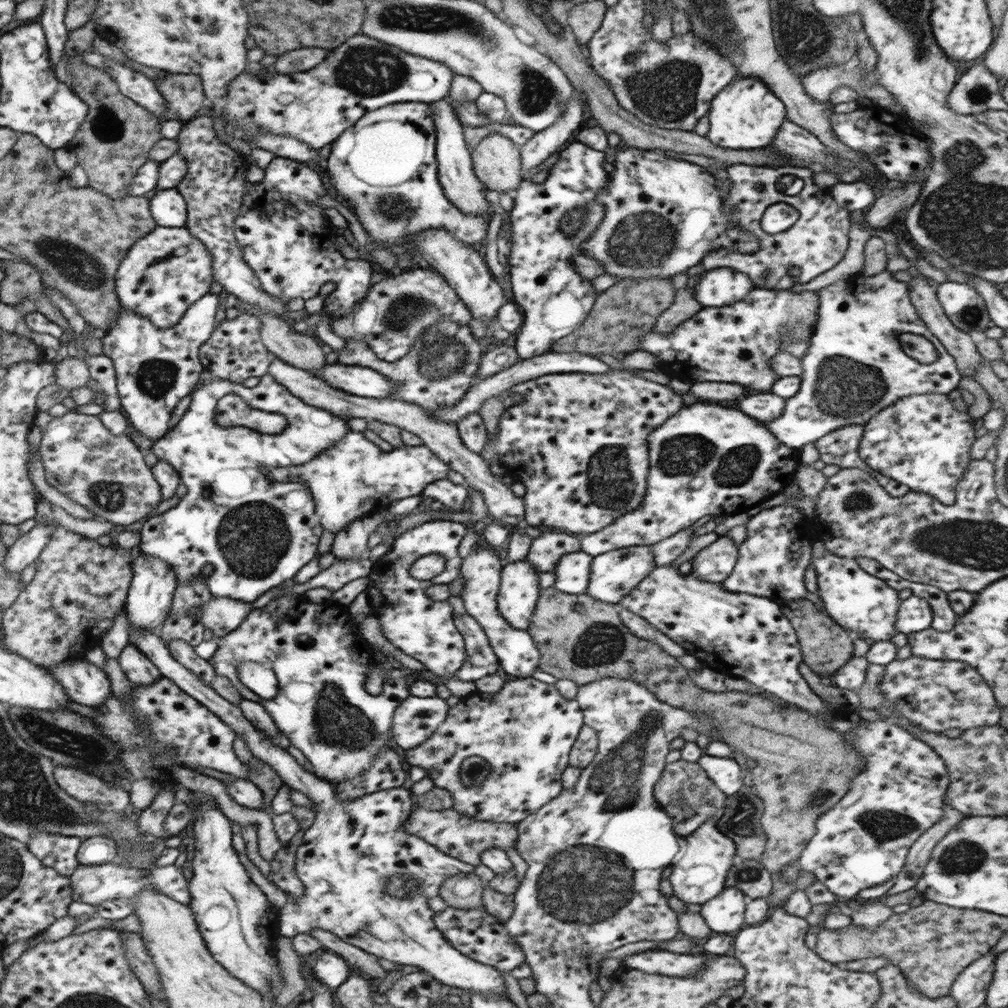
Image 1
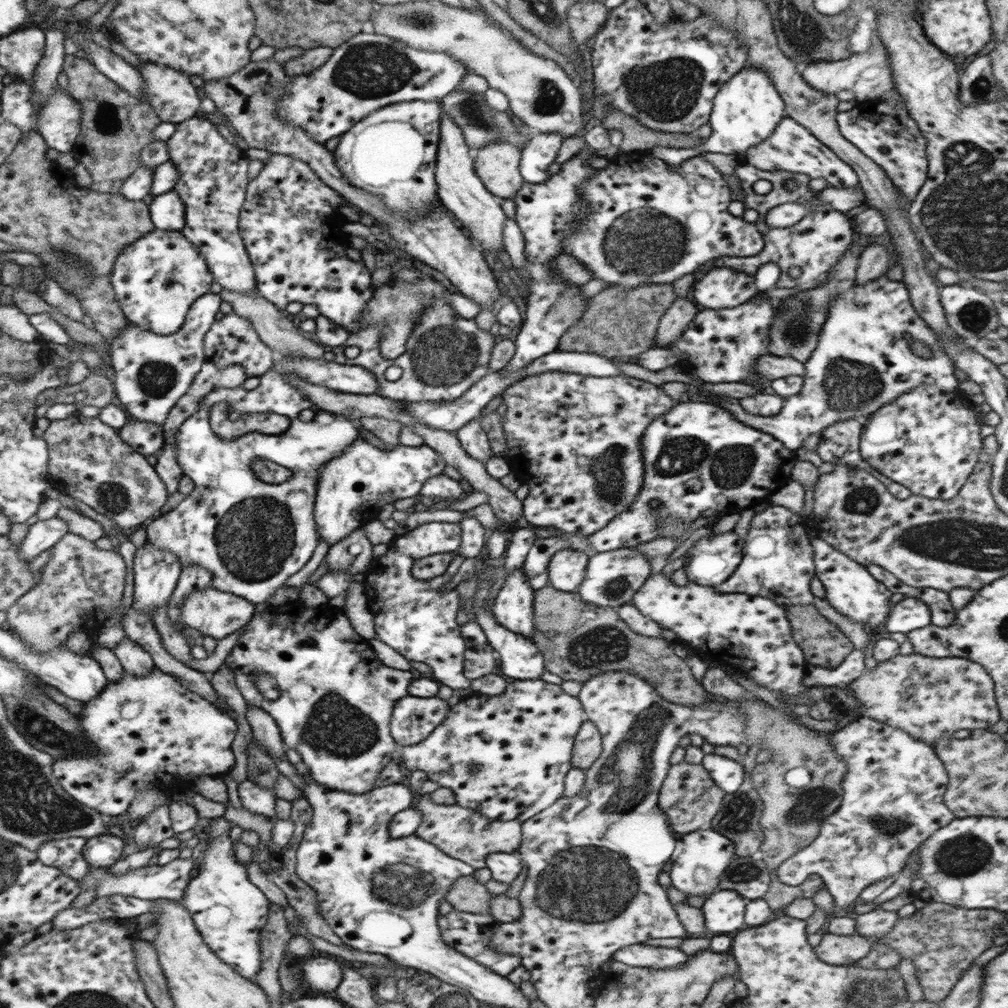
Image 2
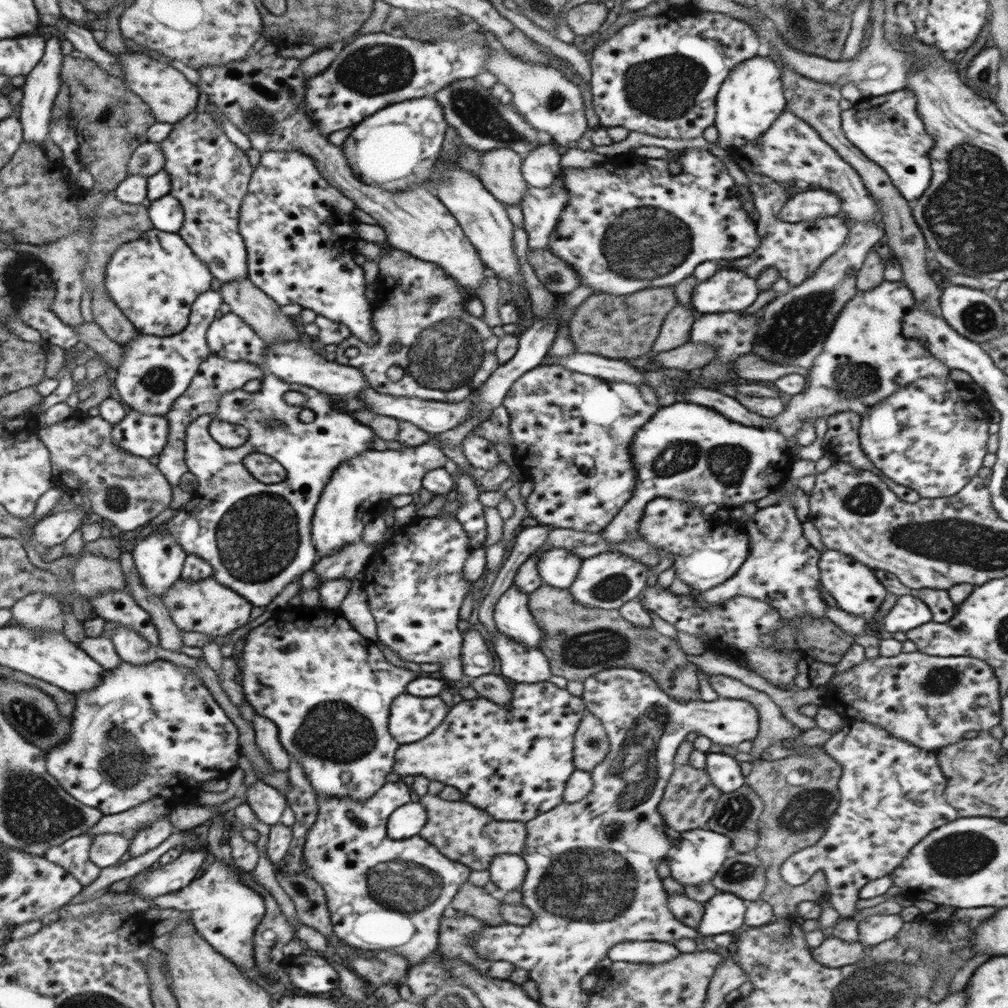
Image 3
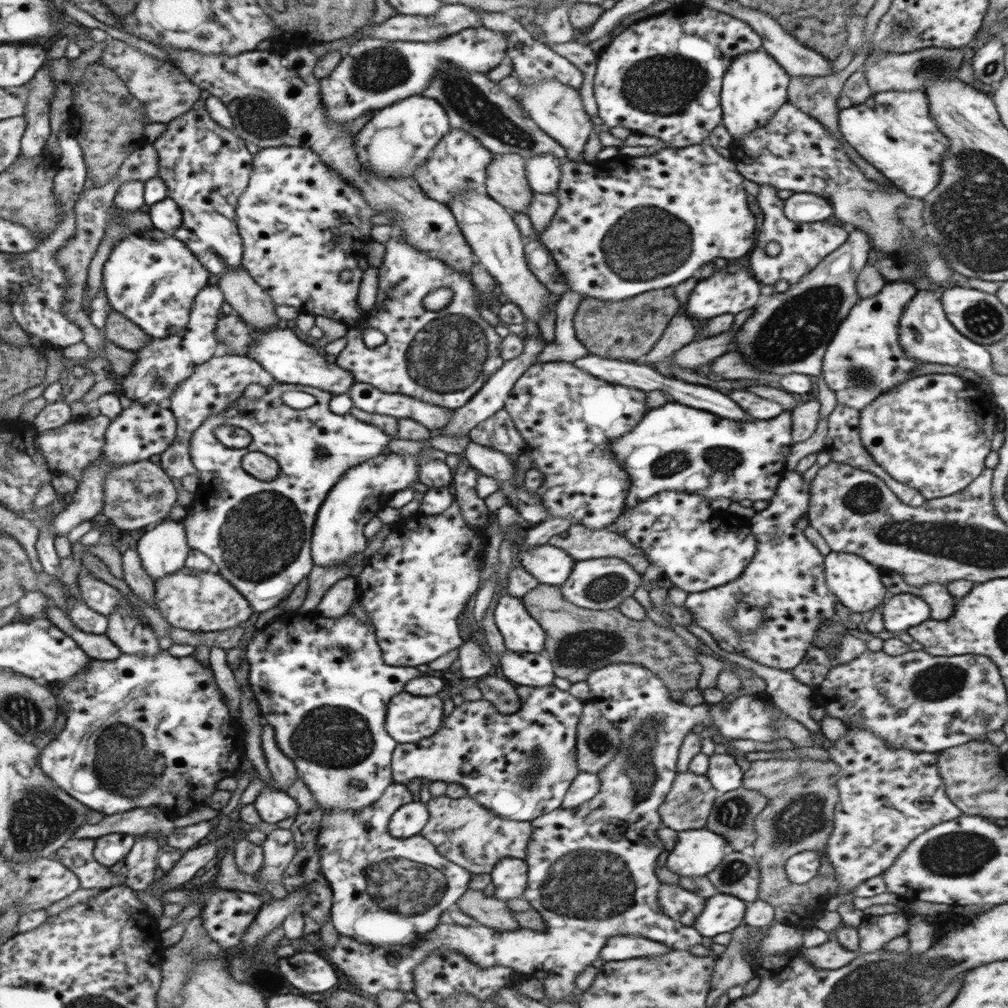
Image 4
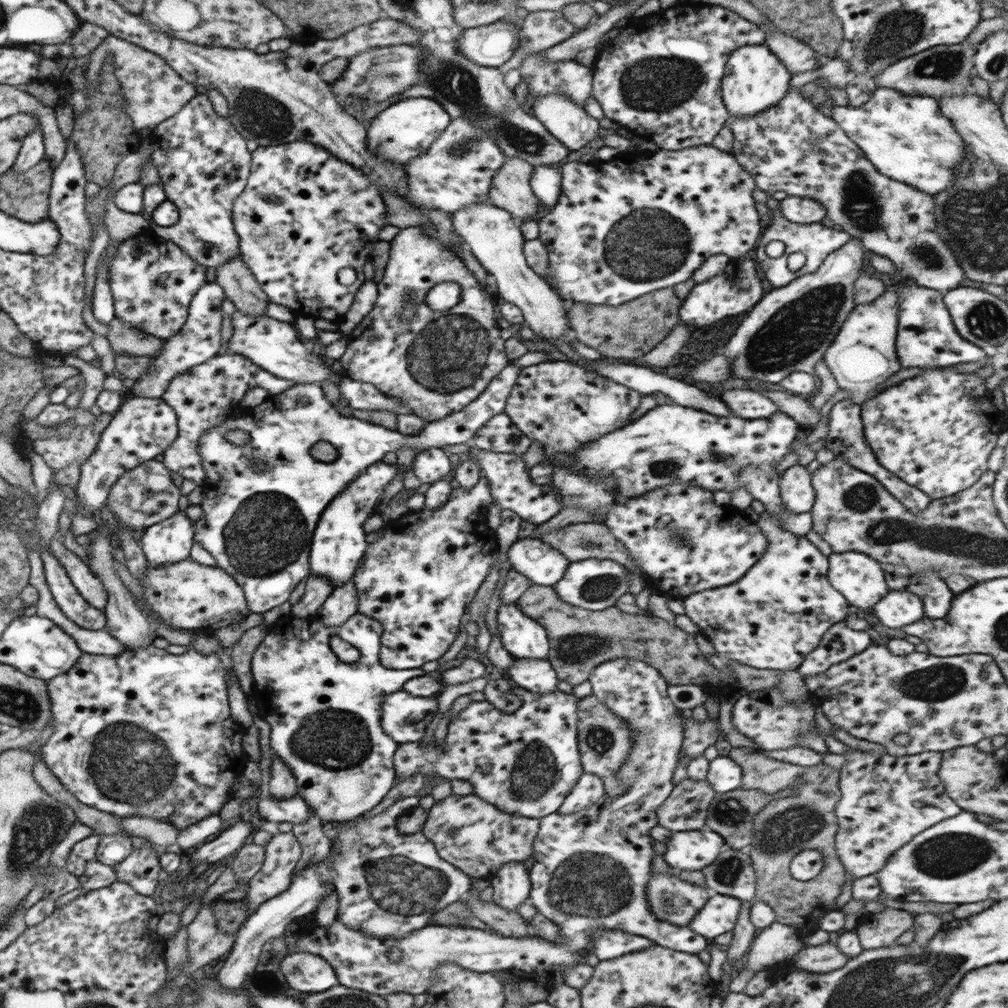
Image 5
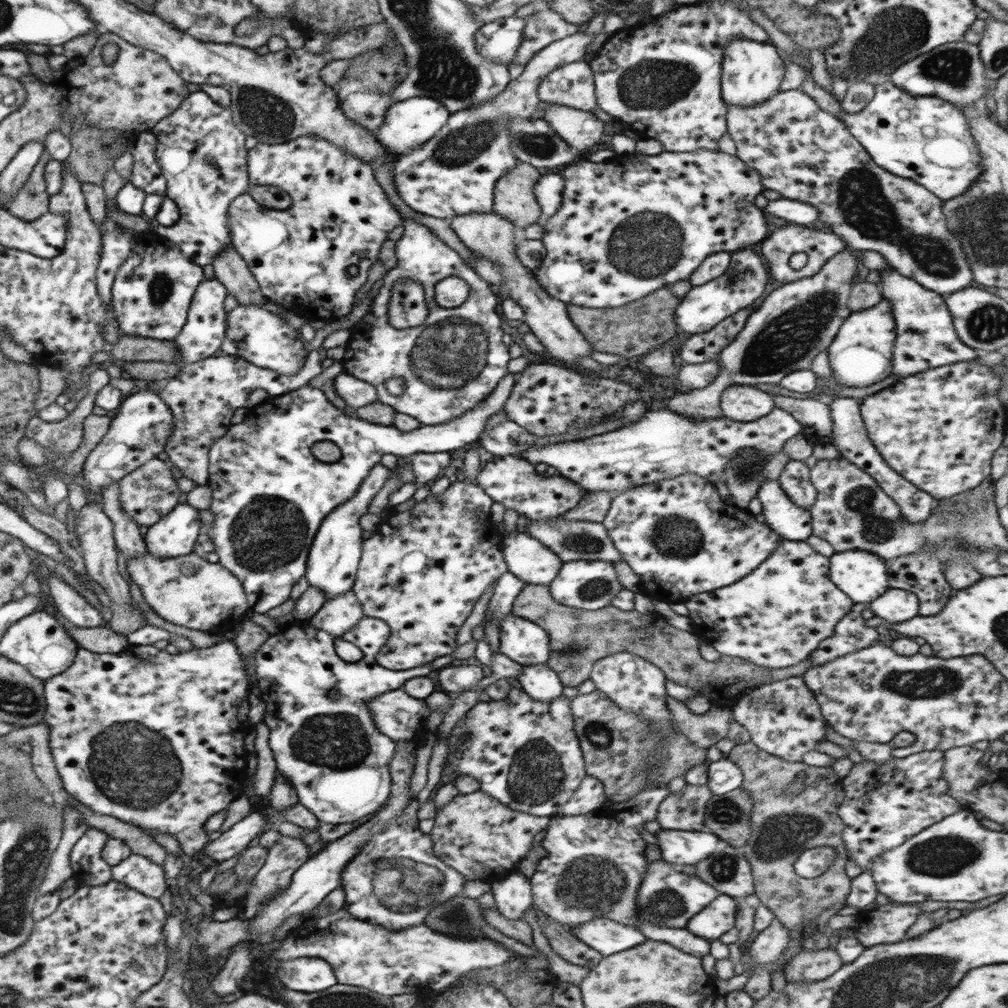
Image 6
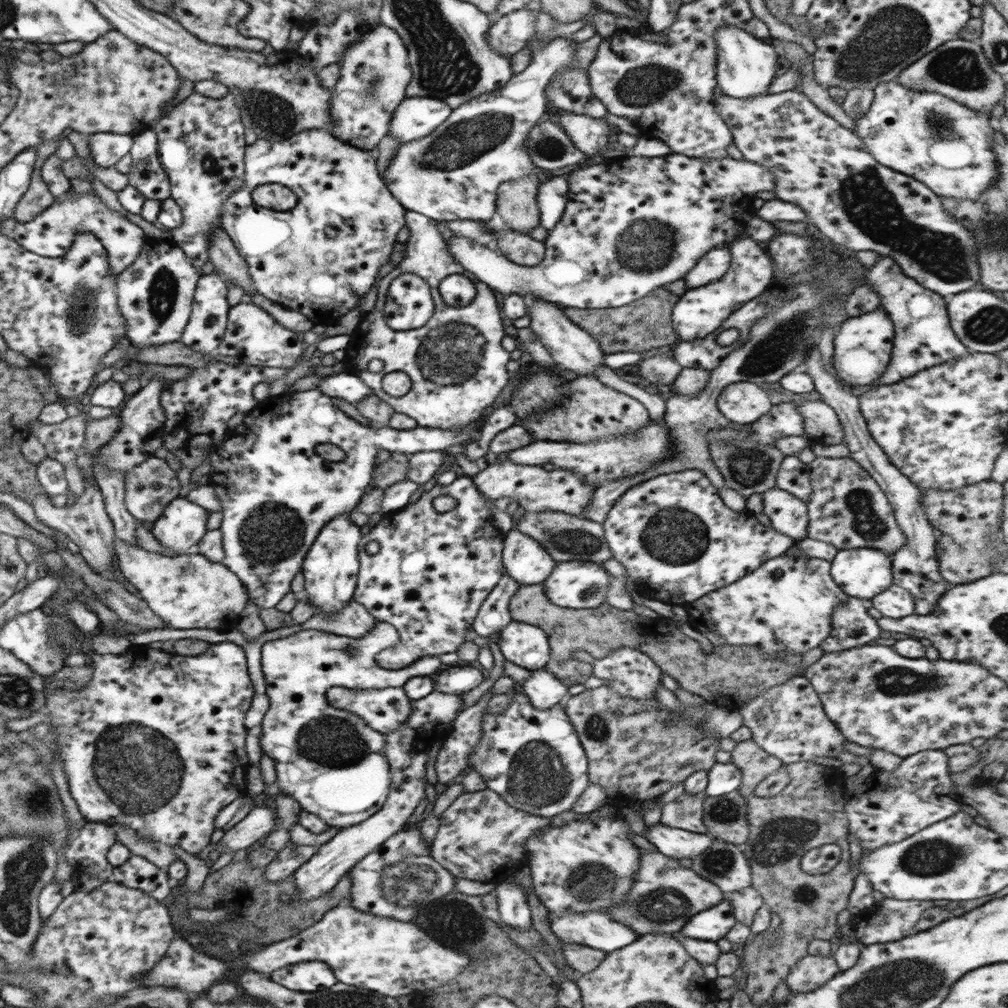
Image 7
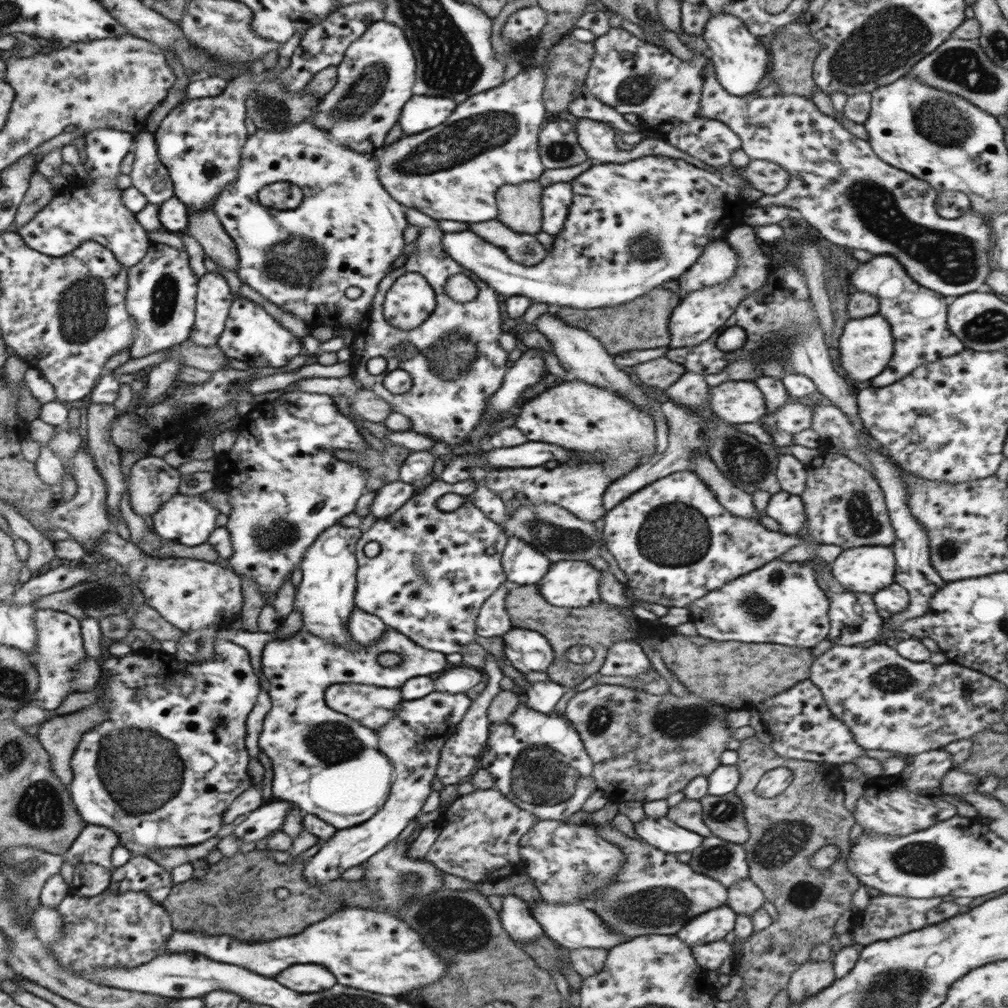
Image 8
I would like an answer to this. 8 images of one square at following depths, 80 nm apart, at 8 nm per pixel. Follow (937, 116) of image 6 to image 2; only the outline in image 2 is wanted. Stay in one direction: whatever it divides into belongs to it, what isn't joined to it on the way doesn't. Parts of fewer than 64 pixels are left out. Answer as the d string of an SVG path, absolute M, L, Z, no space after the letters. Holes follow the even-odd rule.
M903 96L890 101L869 100L850 110L838 112L836 120L842 136L871 158L909 199L914 199L928 178L927 140L917 122L908 114Z

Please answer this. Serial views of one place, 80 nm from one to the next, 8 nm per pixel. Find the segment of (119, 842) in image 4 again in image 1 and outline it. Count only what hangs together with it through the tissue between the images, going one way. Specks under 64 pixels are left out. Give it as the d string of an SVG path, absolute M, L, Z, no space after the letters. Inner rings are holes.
M105 835L84 839L77 853L78 863L86 866L100 866L116 861L118 845L113 838Z

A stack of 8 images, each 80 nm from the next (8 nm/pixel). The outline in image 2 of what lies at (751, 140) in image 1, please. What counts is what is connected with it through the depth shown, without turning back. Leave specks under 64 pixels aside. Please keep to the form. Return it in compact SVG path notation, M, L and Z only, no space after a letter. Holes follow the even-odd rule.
M745 66L725 82L713 98L712 112L709 118L710 136L696 148L668 148L657 146L649 149L653 157L664 160L671 170L678 170L683 161L703 152L722 152L722 154L742 155L751 146L764 142L782 120L785 104L780 98L767 70L759 66Z

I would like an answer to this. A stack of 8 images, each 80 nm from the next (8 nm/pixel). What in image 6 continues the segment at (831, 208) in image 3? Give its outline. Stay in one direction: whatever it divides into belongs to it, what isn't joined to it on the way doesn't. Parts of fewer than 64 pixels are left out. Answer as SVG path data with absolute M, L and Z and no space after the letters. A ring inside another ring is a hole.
M782 197L769 201L766 212L770 212L778 218L784 218L789 223L807 226L816 224L820 216L820 209L814 208L808 203Z

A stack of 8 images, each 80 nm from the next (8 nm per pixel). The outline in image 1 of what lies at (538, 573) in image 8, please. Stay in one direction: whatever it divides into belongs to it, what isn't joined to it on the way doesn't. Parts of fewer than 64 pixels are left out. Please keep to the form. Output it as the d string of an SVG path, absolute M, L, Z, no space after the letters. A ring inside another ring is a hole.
M574 551L562 556L555 568L554 588L566 594L584 594L587 591L593 556Z

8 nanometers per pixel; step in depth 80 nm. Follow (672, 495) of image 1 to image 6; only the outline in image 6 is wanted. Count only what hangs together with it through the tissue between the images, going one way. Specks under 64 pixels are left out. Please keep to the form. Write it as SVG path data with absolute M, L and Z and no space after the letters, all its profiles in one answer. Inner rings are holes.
M666 406L662 410L648 410L638 422L631 425L591 438L564 441L542 447L533 445L519 456L533 465L544 463L554 466L559 470L559 474L587 491L612 490L618 494L634 486L652 484L688 473L696 474L714 484L717 480L724 479L723 474L727 464L733 458L737 458L737 454L745 448L755 448L761 450L763 454L774 454L782 451L784 444L800 433L803 433L803 426L787 410L776 406L770 414L752 422L736 422L729 418L709 418L701 421L696 417L685 417L683 414L673 412ZM765 480L757 492L767 525L780 537L791 541L805 541L812 532L810 512L796 506L785 495L778 480Z

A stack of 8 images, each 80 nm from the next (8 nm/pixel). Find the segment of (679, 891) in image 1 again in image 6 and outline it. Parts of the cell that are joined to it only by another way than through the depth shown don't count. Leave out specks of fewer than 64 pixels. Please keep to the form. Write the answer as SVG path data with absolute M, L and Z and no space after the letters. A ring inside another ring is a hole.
M661 829L656 838L662 860L679 868L699 864L719 845L718 836L707 829L700 832Z

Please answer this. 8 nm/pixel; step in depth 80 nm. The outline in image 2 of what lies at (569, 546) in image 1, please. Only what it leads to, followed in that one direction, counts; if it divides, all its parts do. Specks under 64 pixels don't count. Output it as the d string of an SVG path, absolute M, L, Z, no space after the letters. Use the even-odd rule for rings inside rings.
M560 537L537 538L520 569L529 578L530 586L538 590L548 584L548 565L558 550L568 549L569 544Z

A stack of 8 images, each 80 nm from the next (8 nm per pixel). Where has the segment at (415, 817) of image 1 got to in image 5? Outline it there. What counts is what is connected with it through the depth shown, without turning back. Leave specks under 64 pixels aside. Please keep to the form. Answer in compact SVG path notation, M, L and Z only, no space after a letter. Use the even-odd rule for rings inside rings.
M472 794L464 797L452 795L449 798L429 806L427 821L423 825L422 833L429 838L442 860L463 870L473 880L490 879L500 867L508 862L520 862L529 859L533 854L533 840L540 830L539 818L526 818L519 814L508 814L498 810L489 802Z

